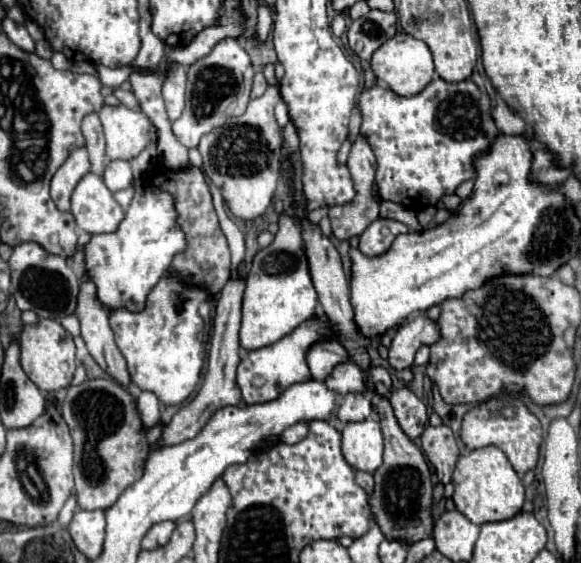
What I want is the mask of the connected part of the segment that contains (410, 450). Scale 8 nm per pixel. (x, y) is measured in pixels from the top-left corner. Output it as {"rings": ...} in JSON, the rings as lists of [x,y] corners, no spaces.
{"rings":[[[373,395],[373,401],[377,405],[383,439],[385,439],[385,453],[383,453],[383,465],[373,473],[375,477],[375,491],[369,499],[373,517],[377,525],[381,527],[383,535],[387,539],[407,541],[415,543],[419,539],[425,539],[433,531],[433,517],[431,517],[431,501],[433,501],[433,485],[431,485],[431,473],[427,467],[427,461],[423,459],[421,449],[407,439],[407,435],[401,431],[393,407],[387,399]]]}

